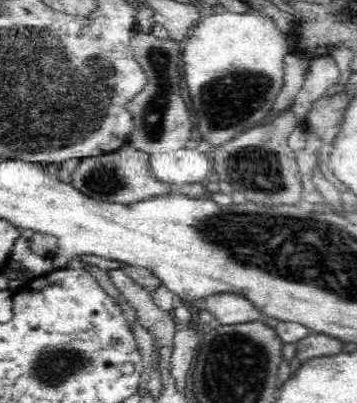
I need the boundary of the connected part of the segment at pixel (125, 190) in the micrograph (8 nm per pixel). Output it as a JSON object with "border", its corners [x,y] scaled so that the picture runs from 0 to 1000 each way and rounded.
{"border":[[[345,362],[308,385],[224,397],[199,439],[199,459],[218,469],[218,476],[269,499],[336,509],[381,506],[387,499],[465,484],[485,474],[482,462],[443,452],[420,427],[420,385],[361,362]]]}

